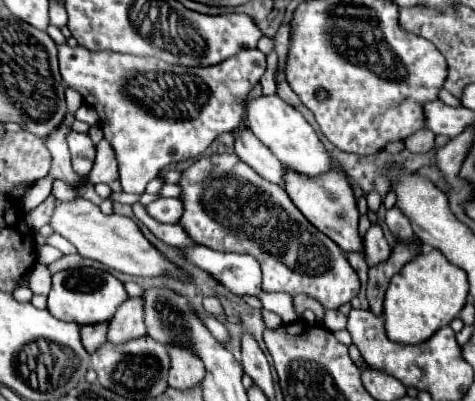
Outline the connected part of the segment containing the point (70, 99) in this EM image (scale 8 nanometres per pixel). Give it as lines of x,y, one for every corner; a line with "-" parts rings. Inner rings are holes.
71,86
65,90
65,94
67,94
67,112
75,114
75,110
81,106
81,94

